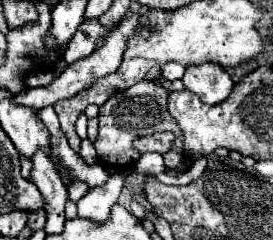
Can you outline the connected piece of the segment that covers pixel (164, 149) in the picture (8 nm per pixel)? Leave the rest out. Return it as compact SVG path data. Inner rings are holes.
M171 132L155 133L151 134L151 136L143 136L143 138L133 140L133 148L139 154L159 152L159 154L164 155L171 149L174 138L175 136Z

